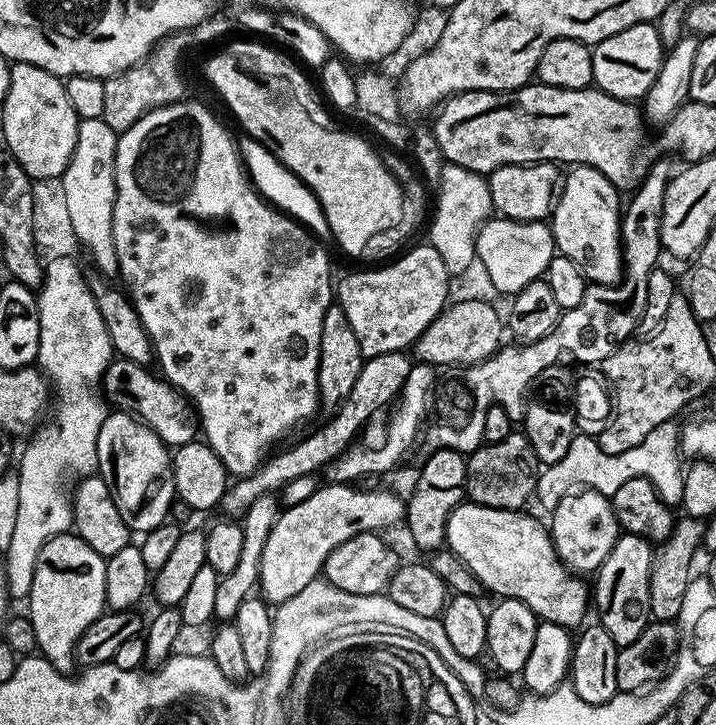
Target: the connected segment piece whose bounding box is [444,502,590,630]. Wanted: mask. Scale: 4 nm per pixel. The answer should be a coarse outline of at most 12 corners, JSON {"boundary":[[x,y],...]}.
{"boundary":[[461,502],[447,551],[481,589],[579,629],[589,585],[524,510]]}

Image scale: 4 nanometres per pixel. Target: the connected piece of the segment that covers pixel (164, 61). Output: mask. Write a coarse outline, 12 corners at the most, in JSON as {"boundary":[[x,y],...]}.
{"boundary":[[216,18],[160,41],[104,80],[102,119],[117,134],[185,99],[180,59],[216,40]]}

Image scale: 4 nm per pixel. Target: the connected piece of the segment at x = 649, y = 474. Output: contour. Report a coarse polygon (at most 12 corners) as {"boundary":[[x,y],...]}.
{"boundary":[[667,420],[638,446],[606,454],[575,433],[565,457],[539,471],[546,512],[574,489],[610,498],[644,477],[679,507],[680,429]]}

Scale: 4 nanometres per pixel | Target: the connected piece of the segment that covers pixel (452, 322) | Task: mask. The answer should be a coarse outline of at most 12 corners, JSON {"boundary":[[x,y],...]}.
{"boundary":[[484,300],[449,303],[415,359],[471,366],[500,351],[506,324]]}

